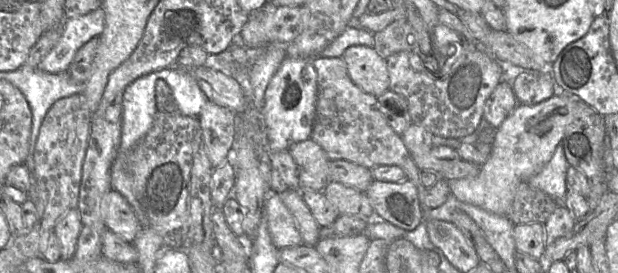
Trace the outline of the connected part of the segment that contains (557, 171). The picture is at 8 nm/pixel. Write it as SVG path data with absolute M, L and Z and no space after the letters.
M561 143L543 169L529 179L529 184L554 199L564 198L567 192L566 176L571 165L566 159Z

